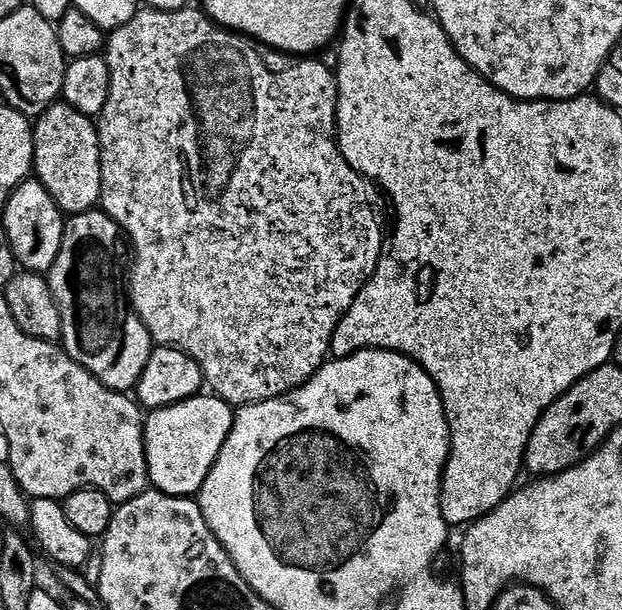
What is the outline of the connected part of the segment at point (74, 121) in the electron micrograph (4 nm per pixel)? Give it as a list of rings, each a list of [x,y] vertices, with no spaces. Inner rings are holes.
[[[54,104],[36,119],[33,126],[33,170],[35,171],[36,181],[43,184],[45,191],[53,197],[53,203],[60,208],[62,215],[74,216],[76,214],[88,214],[90,210],[94,209],[101,201],[101,146],[97,142],[97,128],[90,119],[86,118],[84,114],[78,110],[72,110],[70,106],[64,104]]]

